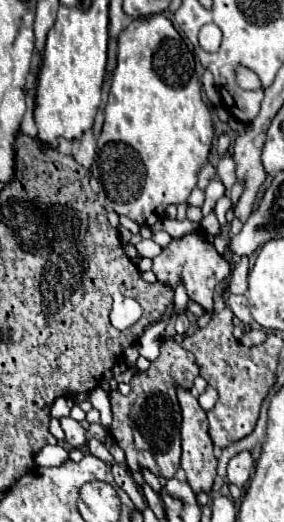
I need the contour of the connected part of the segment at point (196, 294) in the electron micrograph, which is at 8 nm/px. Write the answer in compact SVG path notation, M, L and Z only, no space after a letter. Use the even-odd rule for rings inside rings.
M200 227L198 231L192 231L192 233L188 233L188 235L180 237L180 239L172 239L170 245L166 245L162 249L162 253L154 259L152 271L156 273L158 281L166 281L172 287L176 287L178 279L182 279L186 289L188 289L190 299L200 303L206 311L214 311L214 299L212 299L214 287L230 277L232 267L224 259L224 255L220 255L216 251L216 247L212 243L208 243L206 231Z

